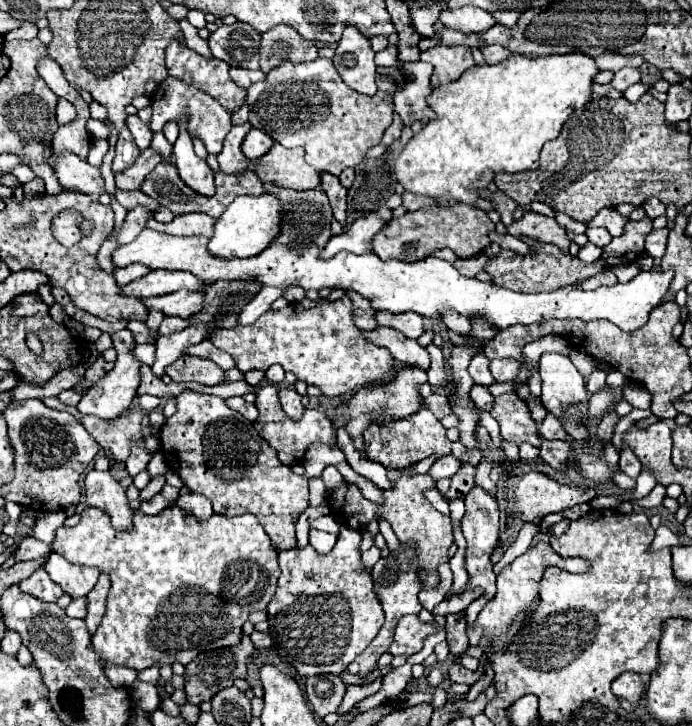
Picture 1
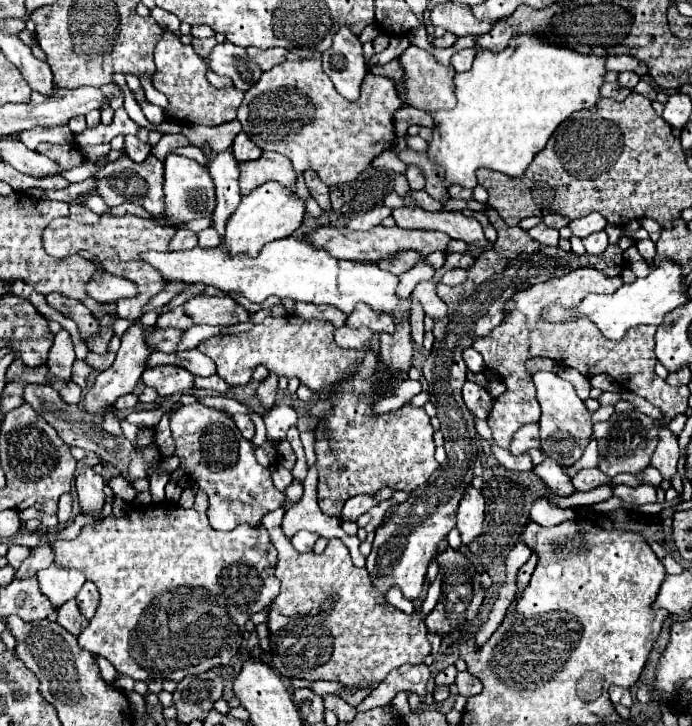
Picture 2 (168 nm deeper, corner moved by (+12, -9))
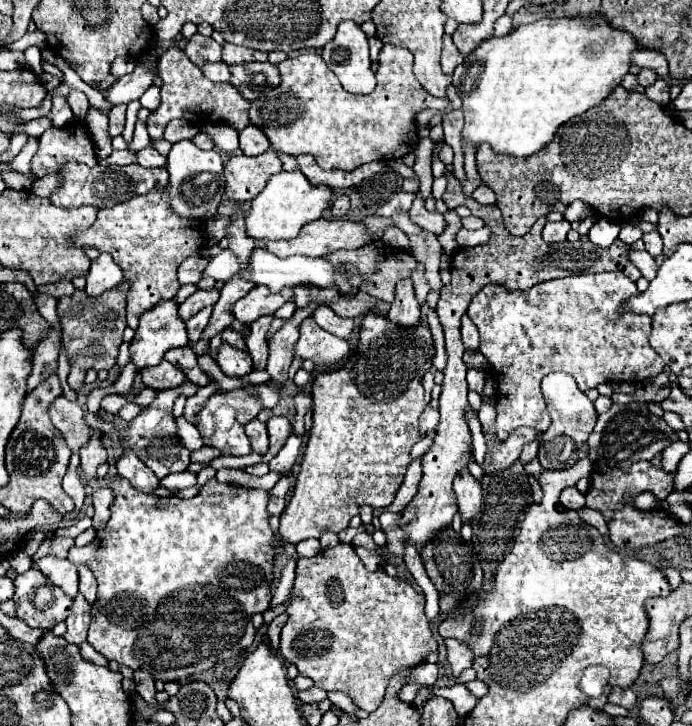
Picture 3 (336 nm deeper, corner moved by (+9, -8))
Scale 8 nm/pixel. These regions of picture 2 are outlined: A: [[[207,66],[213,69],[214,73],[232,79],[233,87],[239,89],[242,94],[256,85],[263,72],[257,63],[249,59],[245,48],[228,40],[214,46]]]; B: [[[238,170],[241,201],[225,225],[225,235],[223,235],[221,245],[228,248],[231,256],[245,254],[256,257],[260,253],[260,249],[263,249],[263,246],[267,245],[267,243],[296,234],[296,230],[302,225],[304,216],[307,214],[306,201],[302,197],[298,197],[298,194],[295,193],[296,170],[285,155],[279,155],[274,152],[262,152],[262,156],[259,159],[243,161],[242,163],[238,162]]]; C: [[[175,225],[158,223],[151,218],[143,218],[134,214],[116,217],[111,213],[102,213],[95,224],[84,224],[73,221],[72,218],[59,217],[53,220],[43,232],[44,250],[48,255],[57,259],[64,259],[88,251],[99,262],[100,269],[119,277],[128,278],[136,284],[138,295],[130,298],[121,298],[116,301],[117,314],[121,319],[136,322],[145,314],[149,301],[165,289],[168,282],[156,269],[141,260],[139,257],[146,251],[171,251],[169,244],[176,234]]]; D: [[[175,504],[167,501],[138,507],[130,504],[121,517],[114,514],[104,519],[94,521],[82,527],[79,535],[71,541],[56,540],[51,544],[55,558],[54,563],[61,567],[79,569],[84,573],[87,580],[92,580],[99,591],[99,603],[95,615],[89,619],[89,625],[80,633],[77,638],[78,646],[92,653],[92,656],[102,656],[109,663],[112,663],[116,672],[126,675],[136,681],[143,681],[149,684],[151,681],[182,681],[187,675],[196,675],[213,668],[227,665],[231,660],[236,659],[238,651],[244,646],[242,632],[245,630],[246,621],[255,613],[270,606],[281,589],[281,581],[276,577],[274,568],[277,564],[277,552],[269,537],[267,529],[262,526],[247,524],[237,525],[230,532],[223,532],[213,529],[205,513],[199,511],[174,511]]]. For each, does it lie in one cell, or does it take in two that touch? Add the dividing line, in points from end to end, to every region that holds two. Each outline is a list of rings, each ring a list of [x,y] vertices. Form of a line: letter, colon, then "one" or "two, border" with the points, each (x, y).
A: one
B: two, border (294, 191), (284, 187), (276, 180), (268, 180), (241, 196)
C: one
D: one

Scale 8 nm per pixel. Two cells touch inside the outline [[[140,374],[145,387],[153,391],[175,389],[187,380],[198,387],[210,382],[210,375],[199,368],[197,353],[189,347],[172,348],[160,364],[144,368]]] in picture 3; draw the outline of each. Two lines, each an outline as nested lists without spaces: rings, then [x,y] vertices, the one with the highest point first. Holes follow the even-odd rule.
[[[172,348],[165,352],[164,359],[182,368],[186,373],[186,379],[194,382],[198,387],[206,386],[210,382],[210,375],[199,368],[198,355],[192,348]]]
[[[166,359],[155,367],[144,368],[141,371],[141,379],[146,388],[152,388],[153,391],[163,391],[175,389],[184,384],[186,373],[176,364],[168,362]]]

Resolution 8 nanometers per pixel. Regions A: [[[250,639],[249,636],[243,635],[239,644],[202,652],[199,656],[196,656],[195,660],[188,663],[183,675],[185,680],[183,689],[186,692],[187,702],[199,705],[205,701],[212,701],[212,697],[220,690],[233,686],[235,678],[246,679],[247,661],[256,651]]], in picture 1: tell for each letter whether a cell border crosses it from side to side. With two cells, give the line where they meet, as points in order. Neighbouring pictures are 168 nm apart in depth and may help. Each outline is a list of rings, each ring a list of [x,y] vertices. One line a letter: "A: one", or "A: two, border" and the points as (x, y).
A: one

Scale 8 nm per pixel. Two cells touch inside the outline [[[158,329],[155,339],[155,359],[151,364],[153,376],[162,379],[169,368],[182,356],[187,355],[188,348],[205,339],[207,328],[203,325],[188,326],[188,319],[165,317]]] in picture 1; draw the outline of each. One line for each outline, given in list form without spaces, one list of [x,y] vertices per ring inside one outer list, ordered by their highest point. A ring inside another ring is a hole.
[[[165,317],[160,324],[157,336],[170,336],[175,332],[181,332],[188,326],[188,319],[182,319],[180,317]]]
[[[203,325],[187,326],[181,332],[175,332],[170,336],[156,336],[155,339],[155,359],[151,364],[153,376],[162,379],[165,376],[166,368],[169,368],[182,356],[187,355],[188,348],[196,345],[205,339],[207,328]]]

